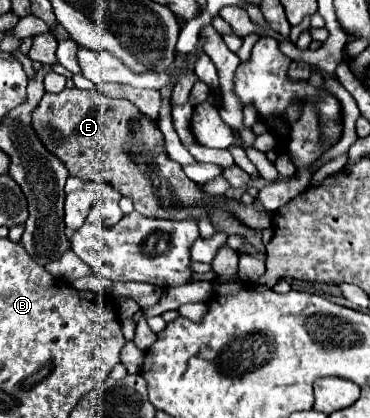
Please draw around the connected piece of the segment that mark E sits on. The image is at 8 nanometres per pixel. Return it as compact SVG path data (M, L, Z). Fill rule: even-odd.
M73 88L73 90L63 90L63 92L59 92L59 94L45 94L43 98L41 98L41 102L39 102L39 106L37 106L37 110L33 112L33 128L37 130L37 136L41 138L41 142L45 144L45 148L51 152L51 154L55 154L65 166L67 166L67 170L71 172L71 176L77 176L77 178L83 178L83 180L99 180L99 182L105 182L105 184L111 184L113 188L117 188L123 196L131 196L133 198L133 202L135 202L135 210L139 212L139 214L143 214L143 216L147 216L147 218L165 218L165 220L187 220L187 218L193 218L195 222L199 222L201 220L201 216L203 214L209 214L209 218L211 218L211 212L213 210L227 210L227 212L231 212L241 224L245 224L245 226L249 226L249 228L255 228L255 230L265 230L265 228L269 228L271 226L271 216L269 216L269 212L265 212L265 210L259 210L259 208L255 208L253 204L243 204L243 202L239 202L239 200L231 200L231 198L207 198L207 196L203 196L201 192L199 192L199 188L197 188L197 184L195 182L191 182L185 174L183 174L183 170L181 170L181 166L177 164L177 162L173 162L173 160L169 160L167 158L167 154L165 154L165 150L163 150L163 134L161 134L161 130L157 128L157 126L153 126L147 118L141 118L141 114L137 114L137 108L129 102L129 100L111 100L111 98L103 98L101 94L97 94L97 88L91 88L91 90L77 90L77 88Z

